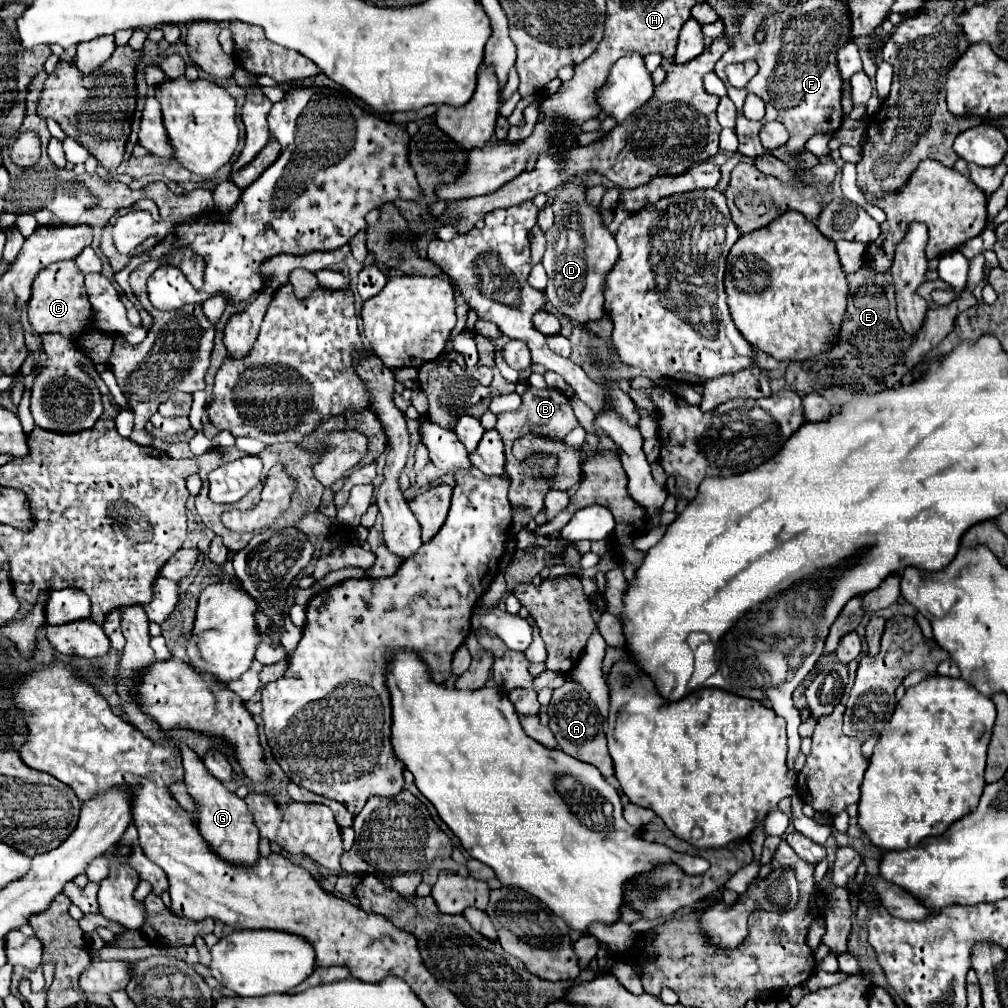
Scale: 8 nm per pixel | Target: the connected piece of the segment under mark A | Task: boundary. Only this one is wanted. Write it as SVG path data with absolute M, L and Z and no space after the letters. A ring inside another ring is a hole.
M566 681L562 687L554 689L552 701L548 705L550 715L550 729L558 741L558 747L568 753L570 757L576 757L584 763L594 765L604 777L614 775L612 759L606 747L606 733L604 733L604 719L600 717L596 705L590 701L586 689L580 683Z

